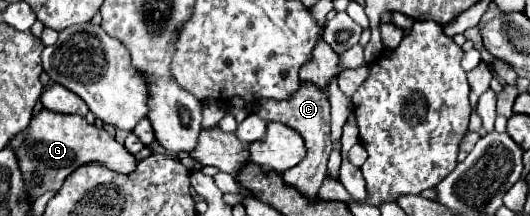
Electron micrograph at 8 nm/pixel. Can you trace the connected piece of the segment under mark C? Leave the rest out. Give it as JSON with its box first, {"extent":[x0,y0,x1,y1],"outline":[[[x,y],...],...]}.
{"extent":[255,81,331,199],"outline":[[[301,81],[299,89],[289,99],[283,99],[283,101],[259,99],[255,103],[255,113],[265,121],[281,121],[281,123],[297,129],[297,133],[303,137],[307,155],[303,157],[303,161],[299,165],[295,165],[293,169],[287,169],[283,173],[283,179],[285,179],[285,183],[297,187],[301,193],[311,195],[315,199],[323,179],[327,177],[327,159],[331,153],[331,105],[329,105],[327,93],[323,89],[319,89],[317,85],[311,85],[309,81]]]}

